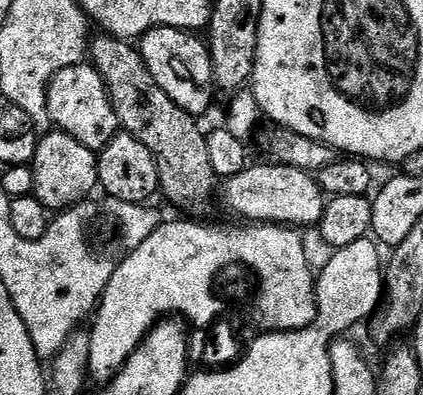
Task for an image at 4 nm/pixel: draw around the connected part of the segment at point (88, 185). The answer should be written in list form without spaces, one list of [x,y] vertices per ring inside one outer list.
[[[58,129],[51,130],[38,140],[31,169],[33,169],[33,194],[51,213],[61,213],[86,202],[86,198],[98,188],[98,154],[71,134],[65,134]]]

